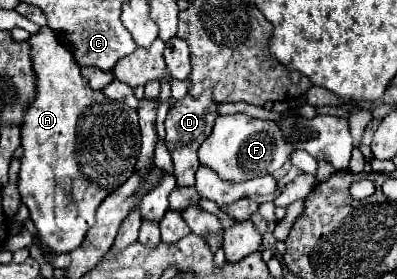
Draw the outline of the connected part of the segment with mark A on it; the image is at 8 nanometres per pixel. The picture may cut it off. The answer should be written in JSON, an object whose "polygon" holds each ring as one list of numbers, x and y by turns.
{"polygon":[[49,27,31,35,29,45,37,75,37,97,21,125,25,153,19,171,19,191,29,207,39,241,43,241,41,249,47,249,47,253,69,253,83,243,101,201,133,175,141,133,137,113,93,91,83,81,71,51,59,43]]}

